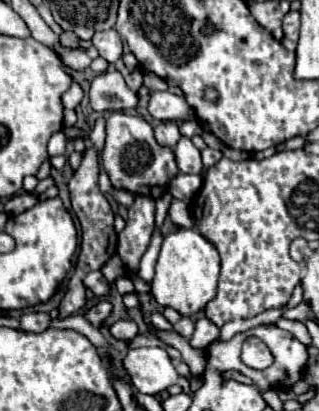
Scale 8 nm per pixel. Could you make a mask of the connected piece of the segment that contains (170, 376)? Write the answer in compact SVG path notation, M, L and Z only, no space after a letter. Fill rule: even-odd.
M140 347L130 349L124 357L124 369L128 371L130 383L148 395L164 393L170 385L180 385L184 393L193 395L190 383L176 373L168 353L162 347Z

